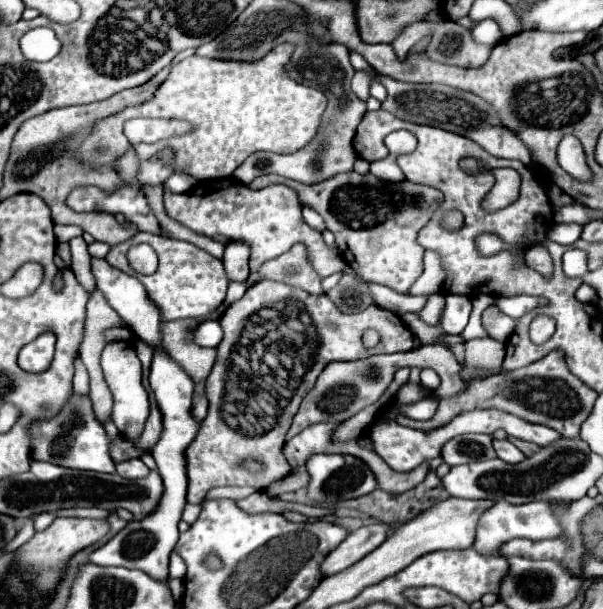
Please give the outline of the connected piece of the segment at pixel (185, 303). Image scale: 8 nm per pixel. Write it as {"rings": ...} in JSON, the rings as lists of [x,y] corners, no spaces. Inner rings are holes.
{"rings":[[[138,233],[136,237],[114,245],[108,251],[105,259],[116,269],[120,269],[124,273],[130,273],[130,275],[136,275],[138,281],[142,281],[150,301],[154,301],[154,305],[158,305],[158,309],[162,309],[162,319],[164,321],[202,319],[202,317],[210,315],[218,305],[222,305],[222,301],[226,297],[228,281],[226,281],[222,261],[216,259],[216,257],[210,257],[206,251],[202,251],[196,245],[186,243],[186,241],[178,241],[178,239],[152,233]],[[136,243],[147,243],[156,248],[158,269],[156,269],[154,275],[138,275],[130,269],[130,265],[126,261],[126,251],[128,251],[128,247],[132,247]]]}

